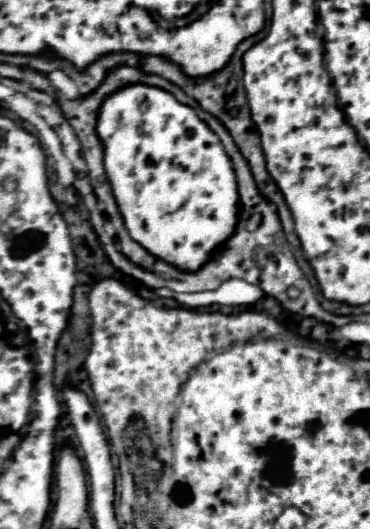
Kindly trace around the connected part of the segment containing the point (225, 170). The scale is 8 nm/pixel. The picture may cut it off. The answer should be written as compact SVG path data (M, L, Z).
M131 85L105 99L97 135L105 147L105 173L129 235L181 271L195 273L209 263L235 233L241 203L231 159L207 123L171 93Z

